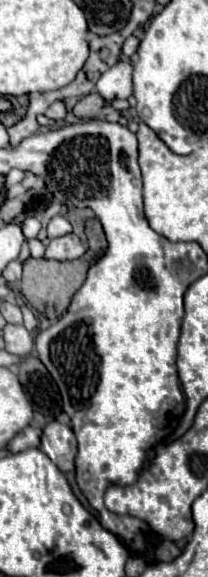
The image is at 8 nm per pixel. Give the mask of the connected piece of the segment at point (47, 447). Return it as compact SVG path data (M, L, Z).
M50 422L42 430L40 450L66 474L74 470L74 458L78 452L78 442L70 426L60 422Z

